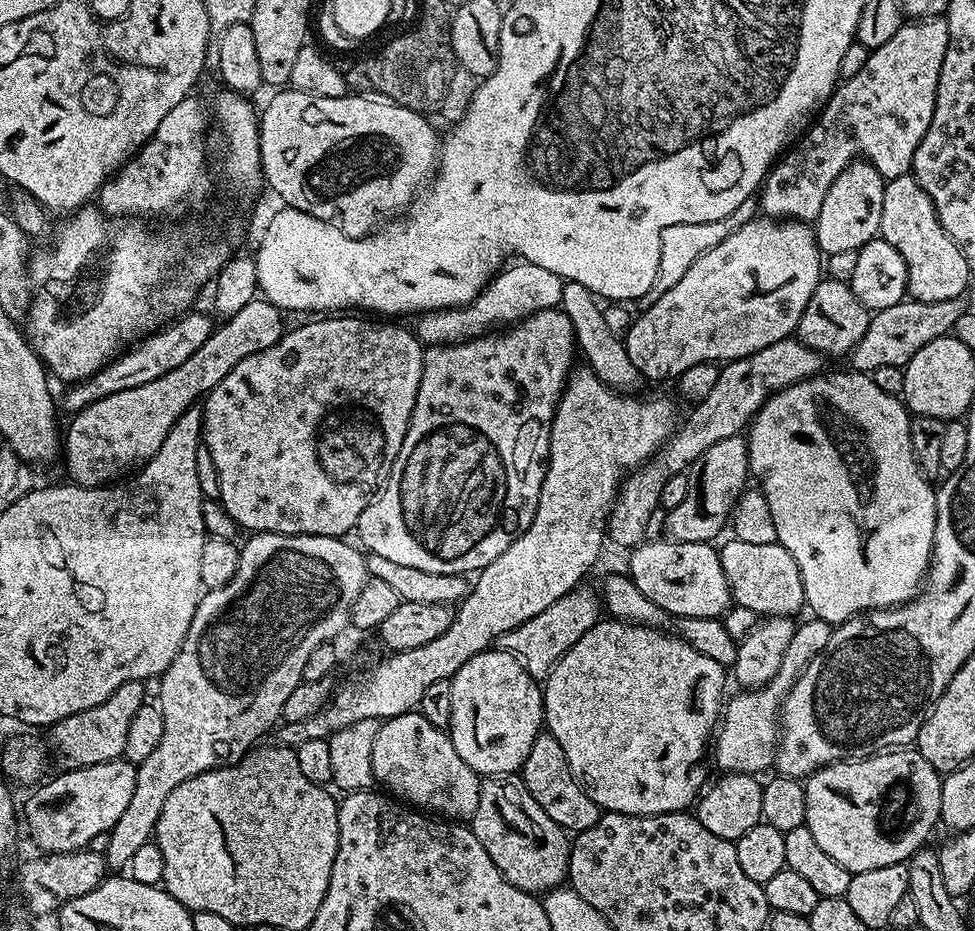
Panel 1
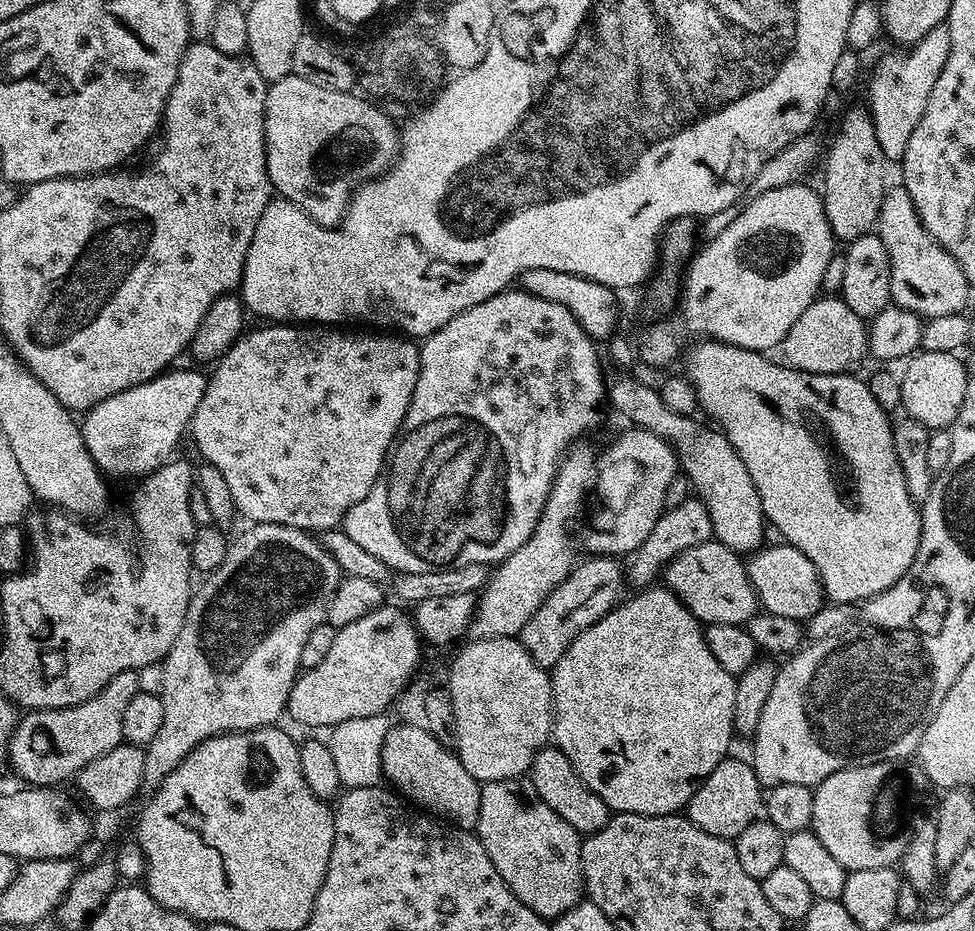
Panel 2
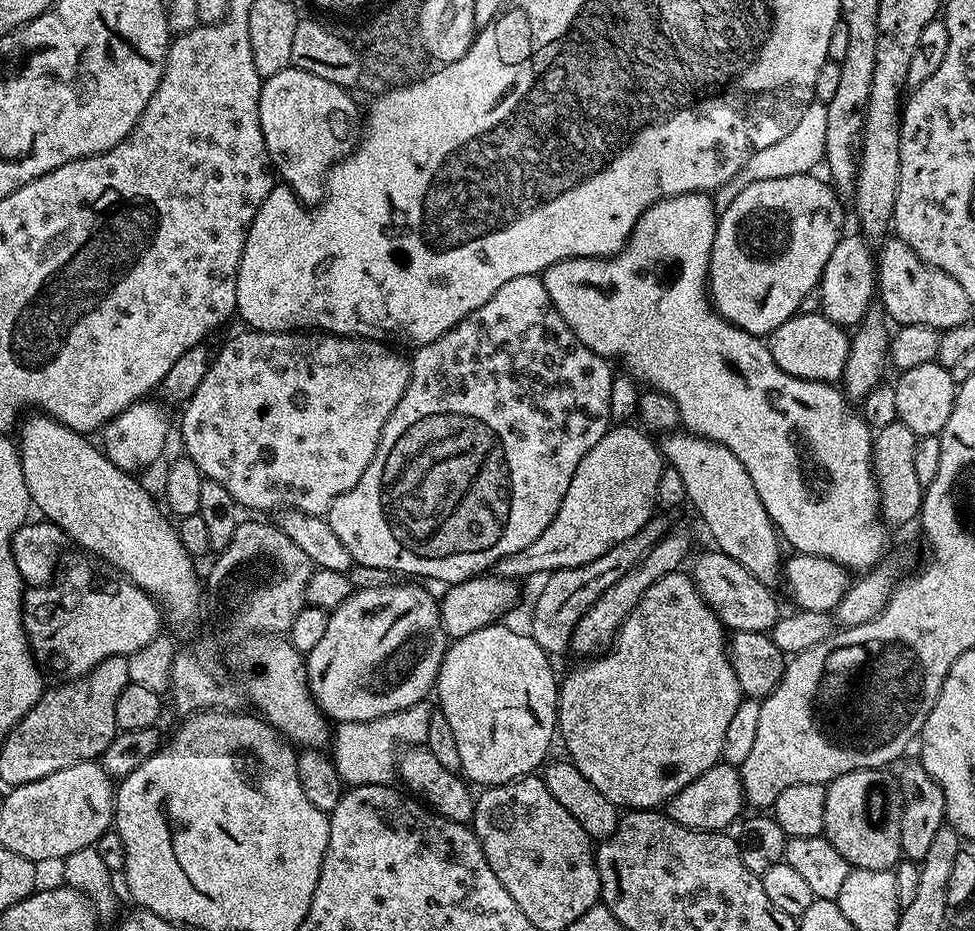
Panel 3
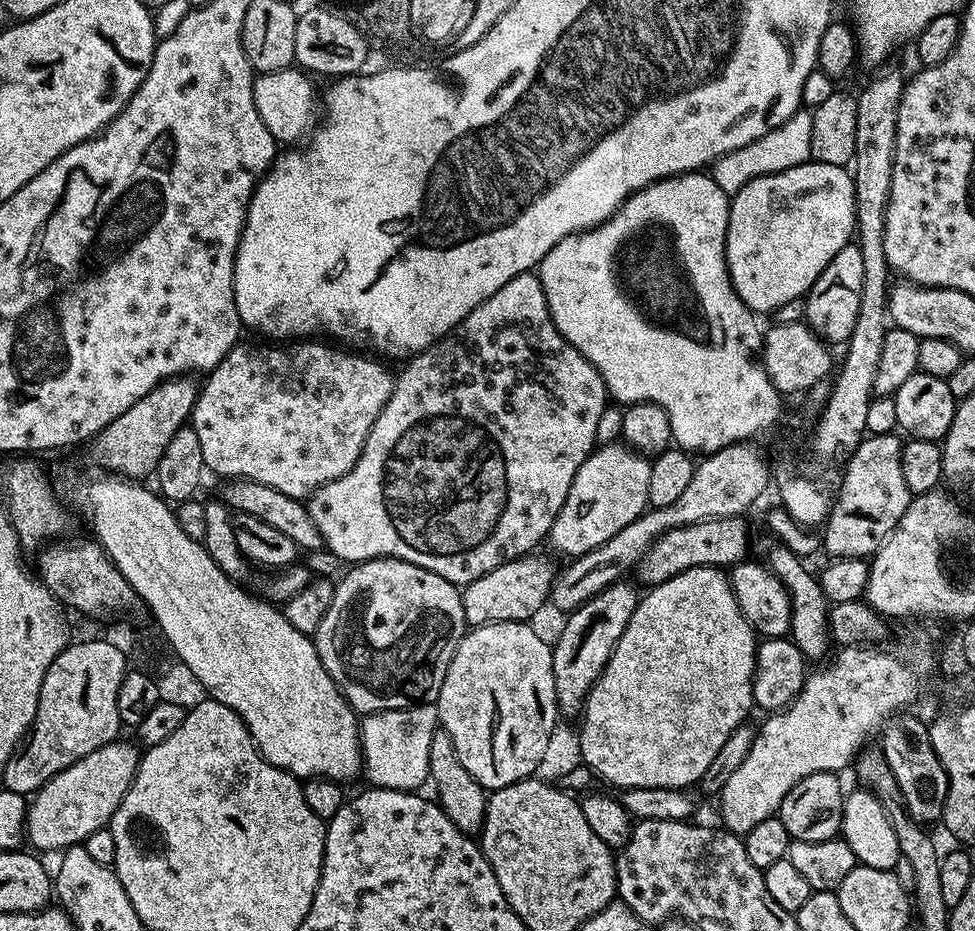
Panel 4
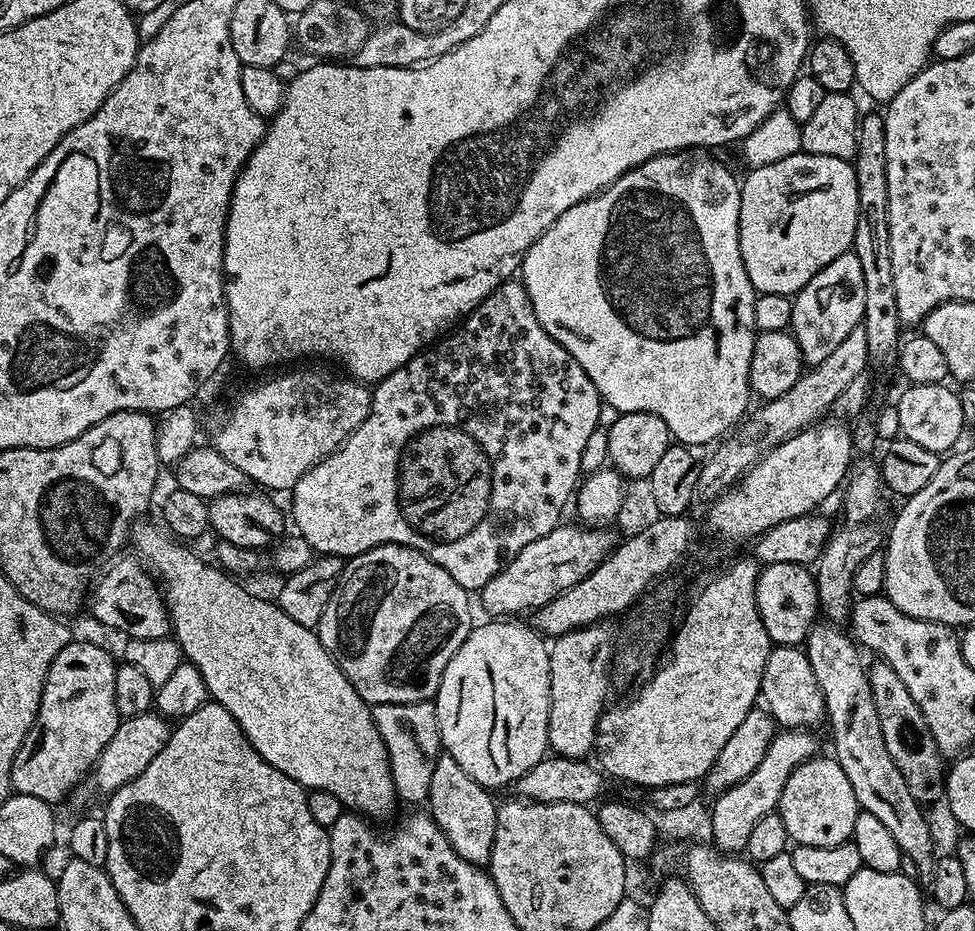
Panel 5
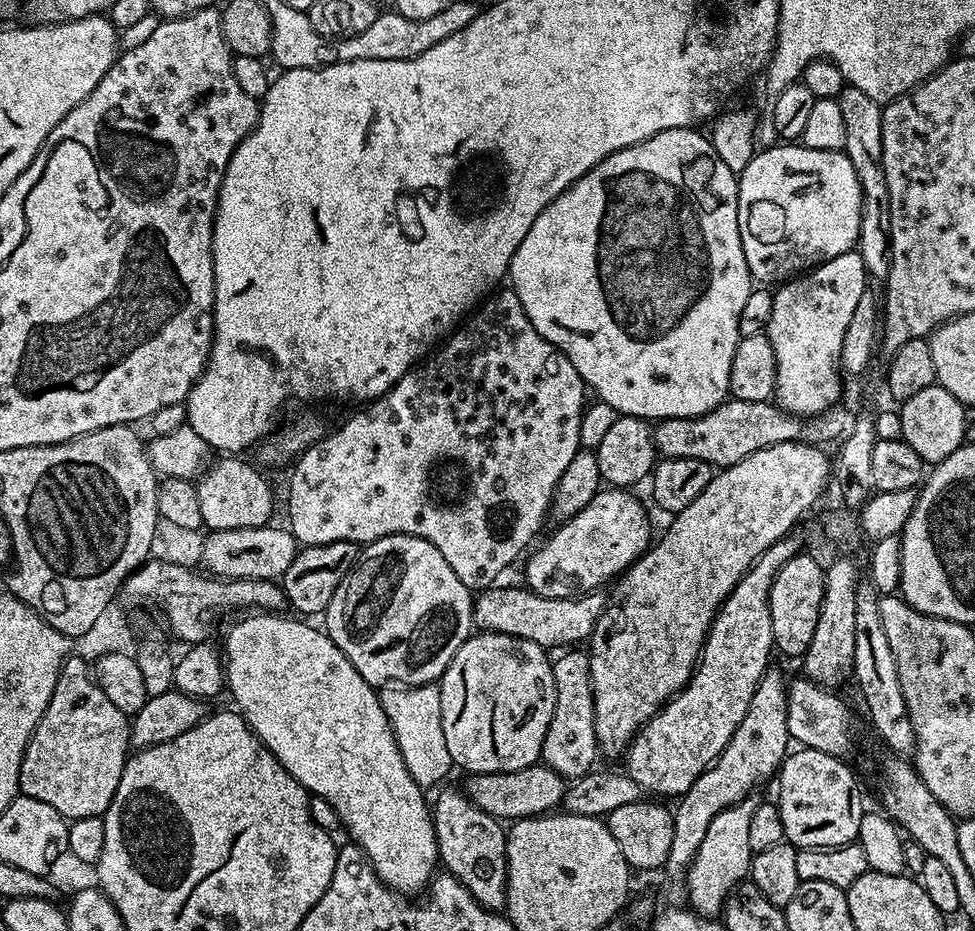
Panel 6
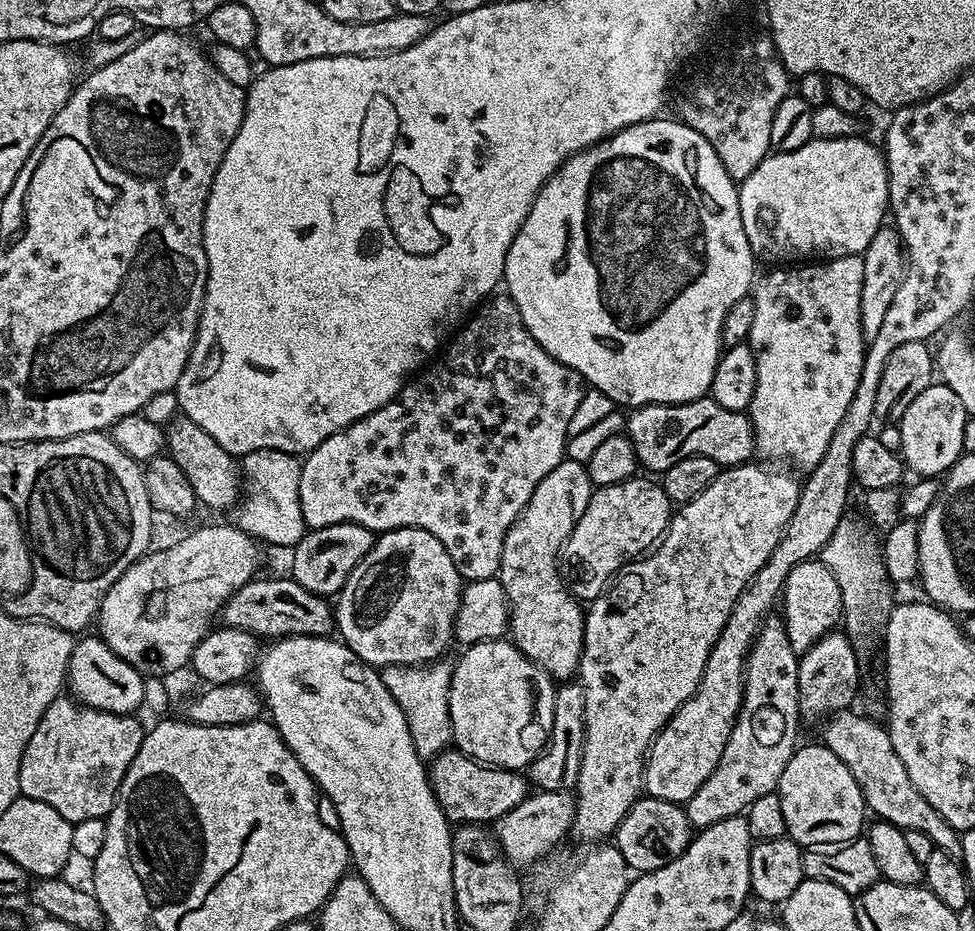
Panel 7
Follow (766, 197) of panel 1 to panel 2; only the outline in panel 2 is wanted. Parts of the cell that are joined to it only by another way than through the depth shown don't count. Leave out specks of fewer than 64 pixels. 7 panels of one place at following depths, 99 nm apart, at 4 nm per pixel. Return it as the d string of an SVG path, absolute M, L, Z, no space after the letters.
M947 23L934 26L926 38L916 41L907 50L896 50L889 56L884 56L872 68L872 77L868 80L868 101L866 107L872 116L874 130L878 142L882 146L885 157L889 161L899 161L906 148L906 142L910 140L910 134L914 132L914 126L918 126L918 118L926 110L926 101L930 99L930 90L934 90L934 82L938 82L938 74L942 74L942 66L946 66L946 57L950 55L950 30Z

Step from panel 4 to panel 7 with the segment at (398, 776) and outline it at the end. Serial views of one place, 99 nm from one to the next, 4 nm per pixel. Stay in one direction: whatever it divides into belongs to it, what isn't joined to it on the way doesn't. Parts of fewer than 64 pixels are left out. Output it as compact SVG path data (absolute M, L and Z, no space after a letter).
M441 658L431 664L395 664L380 672L386 690L394 698L410 726L410 738L414 738L414 750L420 759L431 762L452 744L450 722L450 682L453 661Z

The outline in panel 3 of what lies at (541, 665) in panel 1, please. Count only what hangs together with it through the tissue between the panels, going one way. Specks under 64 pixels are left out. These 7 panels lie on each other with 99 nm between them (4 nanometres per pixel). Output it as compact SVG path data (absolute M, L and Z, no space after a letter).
M654 518L641 532L634 534L634 538L626 538L626 542L606 550L602 558L586 562L586 566L551 573L545 579L548 581L541 586L540 593L536 596L536 605L532 608L532 640L538 642L538 646L542 646L542 650L547 652L549 657L556 658L559 652L567 653L572 643L574 626L578 626L590 606L594 606L594 602L598 602L600 596L606 594L606 590L610 590L610 586L614 586L614 582L618 582L618 578L622 578L622 574L626 574L626 570L637 564L669 531L670 525L666 521Z

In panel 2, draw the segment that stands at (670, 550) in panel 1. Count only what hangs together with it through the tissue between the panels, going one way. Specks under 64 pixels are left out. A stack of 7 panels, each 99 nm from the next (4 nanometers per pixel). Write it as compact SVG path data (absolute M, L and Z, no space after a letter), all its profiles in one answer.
M714 538L675 556L665 567L662 580L667 588L687 606L690 614L694 614L694 618L704 626L709 624L744 626L747 625L751 616L755 616L758 611L756 591L748 578L748 568L741 553L730 550L725 544L719 544Z

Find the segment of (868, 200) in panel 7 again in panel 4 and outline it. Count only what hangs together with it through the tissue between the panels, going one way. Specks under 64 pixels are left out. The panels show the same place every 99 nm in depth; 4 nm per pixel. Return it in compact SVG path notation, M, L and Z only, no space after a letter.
M812 160L780 173L754 178L731 197L728 206L726 262L738 298L750 311L775 314L778 306L807 296L826 266L853 239L856 230L856 199L847 167Z

